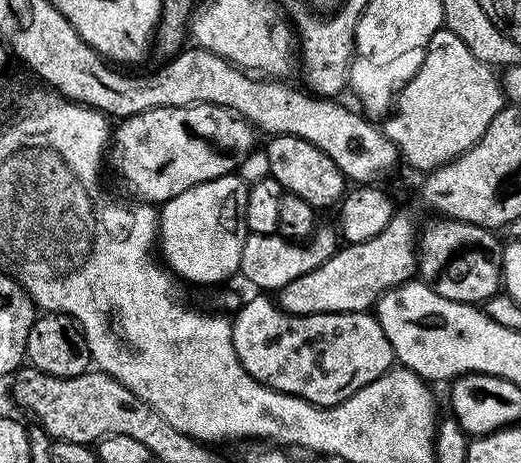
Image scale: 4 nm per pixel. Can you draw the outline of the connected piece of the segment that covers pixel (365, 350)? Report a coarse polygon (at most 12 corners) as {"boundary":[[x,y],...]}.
{"boundary":[[376,314],[232,316],[243,369],[334,407],[394,366]]}

